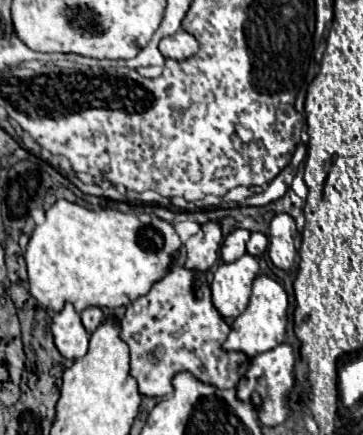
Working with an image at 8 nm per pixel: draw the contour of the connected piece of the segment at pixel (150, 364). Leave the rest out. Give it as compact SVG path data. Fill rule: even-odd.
M179 255L151 291L133 301L121 319L121 339L131 347L131 377L135 377L141 395L165 397L173 391L171 379L179 371L191 371L199 381L219 389L231 389L249 369L245 353L229 353L221 345L229 335L227 321L211 301L209 285L187 269Z

